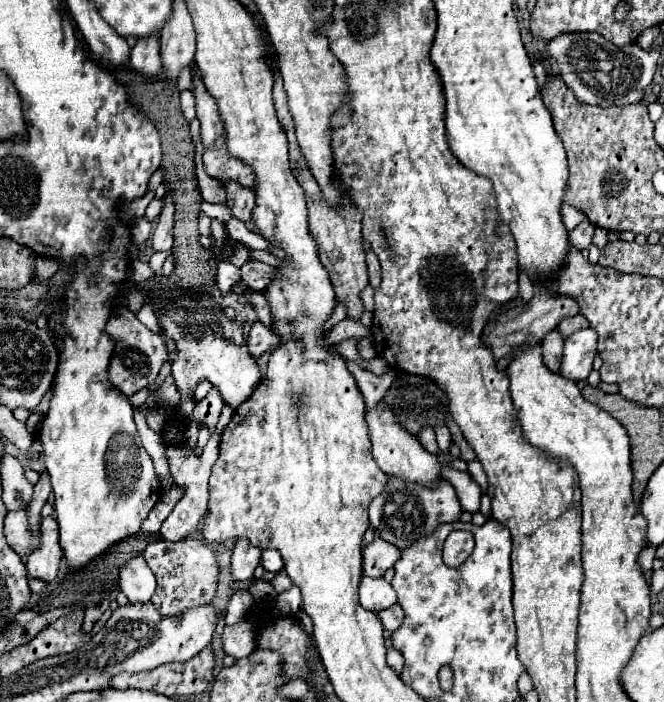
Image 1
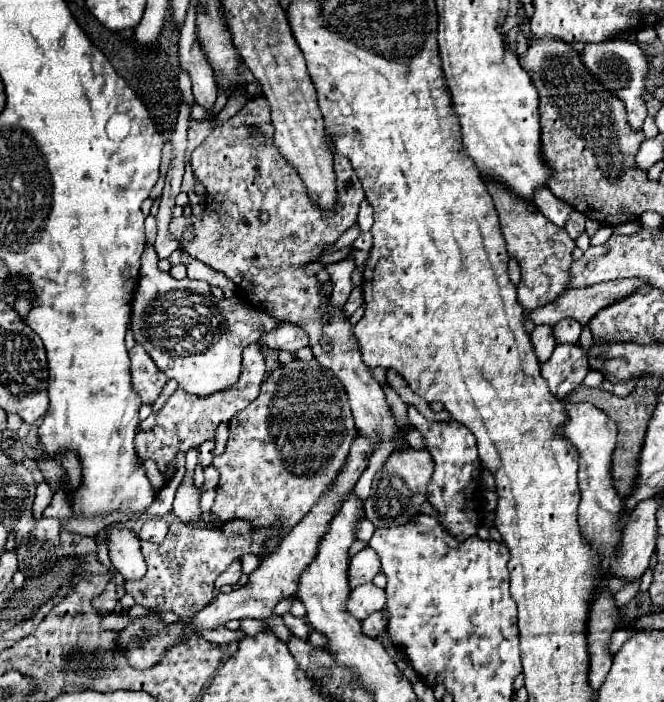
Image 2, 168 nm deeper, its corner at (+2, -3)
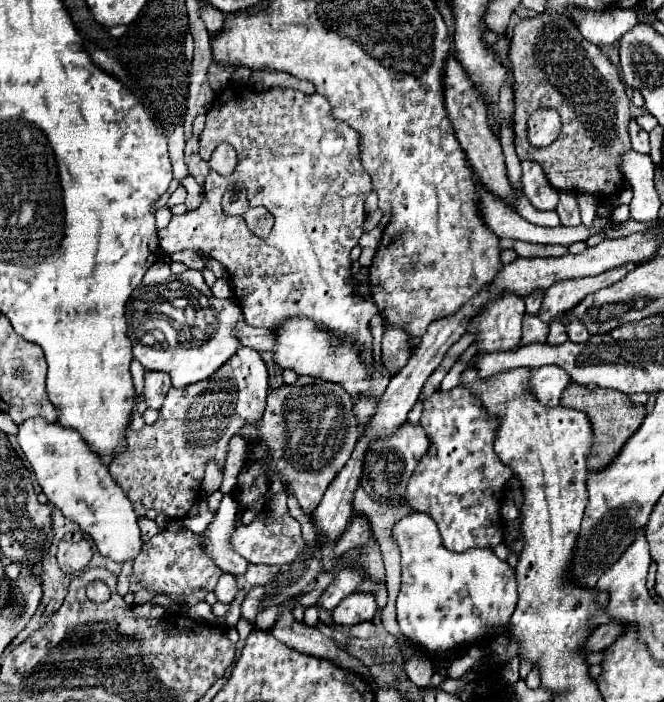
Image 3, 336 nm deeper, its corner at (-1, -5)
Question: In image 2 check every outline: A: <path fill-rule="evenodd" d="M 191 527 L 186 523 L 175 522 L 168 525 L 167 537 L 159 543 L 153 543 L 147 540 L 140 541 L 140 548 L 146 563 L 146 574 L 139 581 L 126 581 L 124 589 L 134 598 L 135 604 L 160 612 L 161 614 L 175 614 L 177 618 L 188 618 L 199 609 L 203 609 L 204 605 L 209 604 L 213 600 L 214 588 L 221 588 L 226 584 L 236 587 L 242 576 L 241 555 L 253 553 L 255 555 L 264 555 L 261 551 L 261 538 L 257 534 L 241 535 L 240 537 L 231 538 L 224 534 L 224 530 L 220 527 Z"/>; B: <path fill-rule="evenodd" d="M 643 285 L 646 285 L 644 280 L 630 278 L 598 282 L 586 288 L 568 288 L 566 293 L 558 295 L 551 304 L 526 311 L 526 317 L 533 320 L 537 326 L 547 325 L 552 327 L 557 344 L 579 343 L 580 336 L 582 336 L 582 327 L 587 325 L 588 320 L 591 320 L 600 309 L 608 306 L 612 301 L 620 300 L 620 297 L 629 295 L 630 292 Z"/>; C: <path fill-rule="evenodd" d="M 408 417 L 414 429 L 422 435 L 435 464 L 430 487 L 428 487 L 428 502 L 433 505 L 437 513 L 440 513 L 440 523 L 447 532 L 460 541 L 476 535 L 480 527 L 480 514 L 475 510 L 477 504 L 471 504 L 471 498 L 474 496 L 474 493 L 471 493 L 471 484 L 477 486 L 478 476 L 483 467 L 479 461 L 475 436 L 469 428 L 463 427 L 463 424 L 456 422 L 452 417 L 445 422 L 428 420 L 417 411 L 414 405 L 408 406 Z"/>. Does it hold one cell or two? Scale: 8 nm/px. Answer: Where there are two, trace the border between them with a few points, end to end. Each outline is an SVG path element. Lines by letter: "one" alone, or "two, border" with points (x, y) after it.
A: two, border (239, 559), (237, 557), (216, 578), (214, 581), (216, 587)
B: two, border (551, 326), (564, 317), (576, 319), (582, 326)
C: one

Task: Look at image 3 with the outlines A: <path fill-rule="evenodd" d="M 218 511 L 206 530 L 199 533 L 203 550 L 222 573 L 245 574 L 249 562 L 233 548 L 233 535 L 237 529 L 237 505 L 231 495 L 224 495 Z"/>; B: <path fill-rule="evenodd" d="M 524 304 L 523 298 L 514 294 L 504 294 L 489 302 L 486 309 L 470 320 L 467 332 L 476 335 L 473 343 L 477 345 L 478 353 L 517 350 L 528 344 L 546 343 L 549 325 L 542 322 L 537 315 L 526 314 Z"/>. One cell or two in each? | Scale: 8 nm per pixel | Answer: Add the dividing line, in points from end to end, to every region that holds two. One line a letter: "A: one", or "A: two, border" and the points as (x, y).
A: one
B: two, border (524, 312), (519, 338), (521, 345)

